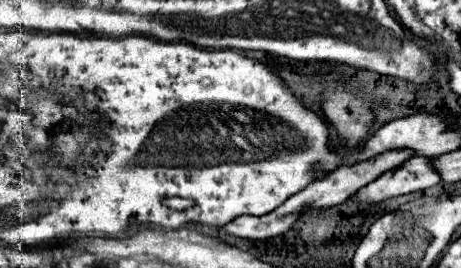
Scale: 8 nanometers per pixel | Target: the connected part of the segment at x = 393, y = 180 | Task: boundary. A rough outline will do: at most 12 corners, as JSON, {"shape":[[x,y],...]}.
{"shape":[[410,157],[352,195],[358,203],[438,185],[430,159]]}

